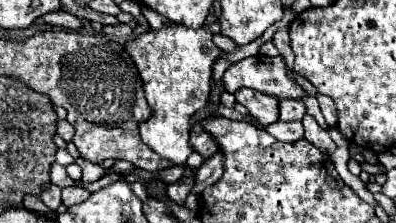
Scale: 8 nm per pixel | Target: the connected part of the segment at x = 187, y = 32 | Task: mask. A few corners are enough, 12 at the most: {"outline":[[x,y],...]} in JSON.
{"outline":[[209,29],[127,39],[157,155],[183,165],[189,119],[211,95],[221,49]]}

